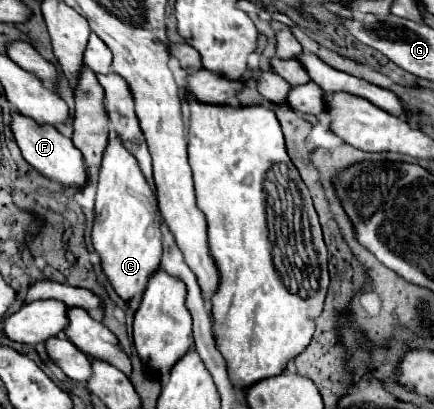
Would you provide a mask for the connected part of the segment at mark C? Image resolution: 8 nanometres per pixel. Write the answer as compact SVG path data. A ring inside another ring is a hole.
M110 137L98 175L92 247L100 255L102 273L116 295L126 303L138 305L162 255L160 213L136 159L124 149L118 137Z

